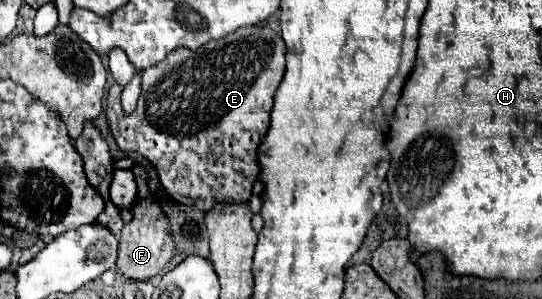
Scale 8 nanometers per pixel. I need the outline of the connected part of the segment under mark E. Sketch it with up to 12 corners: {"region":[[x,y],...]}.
{"region":[[268,26],[174,50],[122,152],[202,212],[246,204],[286,46]]}

